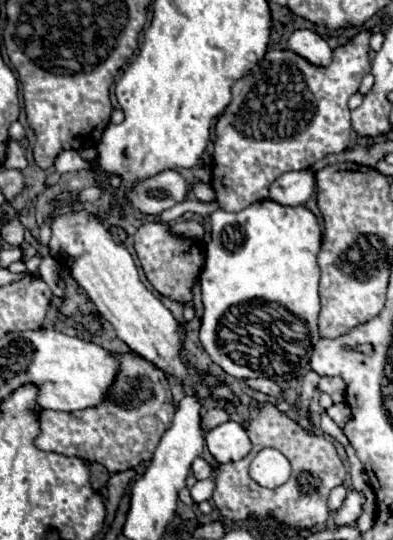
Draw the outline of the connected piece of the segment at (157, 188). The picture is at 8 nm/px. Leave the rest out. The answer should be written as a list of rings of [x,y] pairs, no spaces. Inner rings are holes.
[[[165,170],[149,180],[135,184],[129,194],[131,206],[143,214],[159,216],[163,210],[173,208],[177,202],[183,202],[191,186],[177,170]]]

